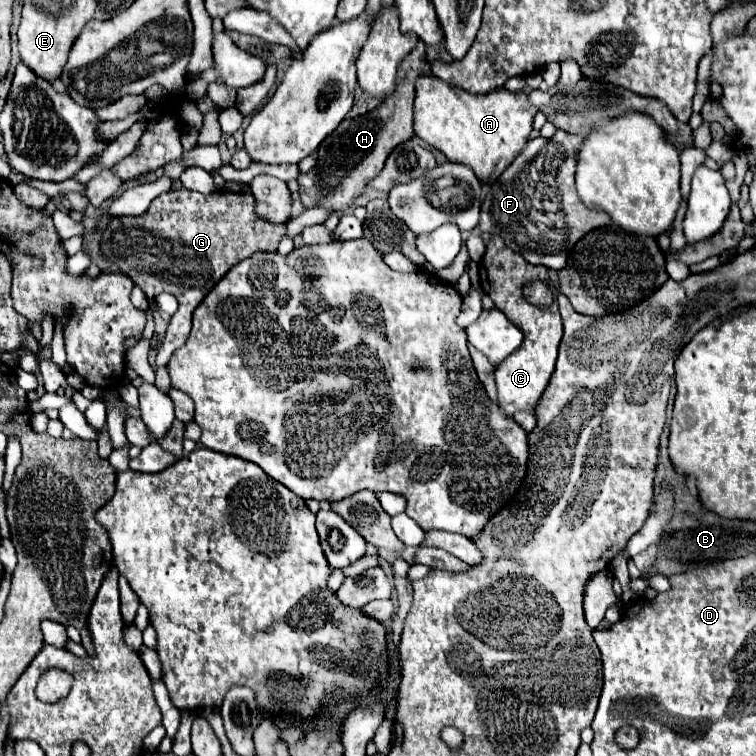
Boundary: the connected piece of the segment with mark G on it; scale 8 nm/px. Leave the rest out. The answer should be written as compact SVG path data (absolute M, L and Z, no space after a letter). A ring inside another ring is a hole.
M180 187L162 193L142 217L114 217L108 231L102 235L102 253L110 263L116 263L122 273L130 275L130 279L148 297L164 291L178 299L180 307L176 319L182 323L170 321L172 327L168 327L156 359L158 367L162 367L168 363L172 353L186 343L190 335L192 313L208 295L208 291L212 291L212 287L236 263L258 251L276 251L282 237L284 223L276 225L256 217L254 197L248 193L234 195L216 191L212 195L202 195L198 191ZM146 233L152 235L152 245L144 243Z

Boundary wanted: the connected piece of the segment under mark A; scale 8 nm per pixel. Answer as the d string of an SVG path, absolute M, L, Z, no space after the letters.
M424 75L416 79L416 101L414 101L414 133L430 143L432 147L440 149L448 161L452 163L464 163L470 165L476 173L478 179L488 181L492 177L500 177L502 171L514 161L514 157L524 149L528 143L528 135L532 133L532 119L536 115L536 107L530 105L528 95L524 91L512 93L504 87L486 93L486 95L472 95L464 89L456 89L454 85L448 85L446 81L434 77L434 75Z

